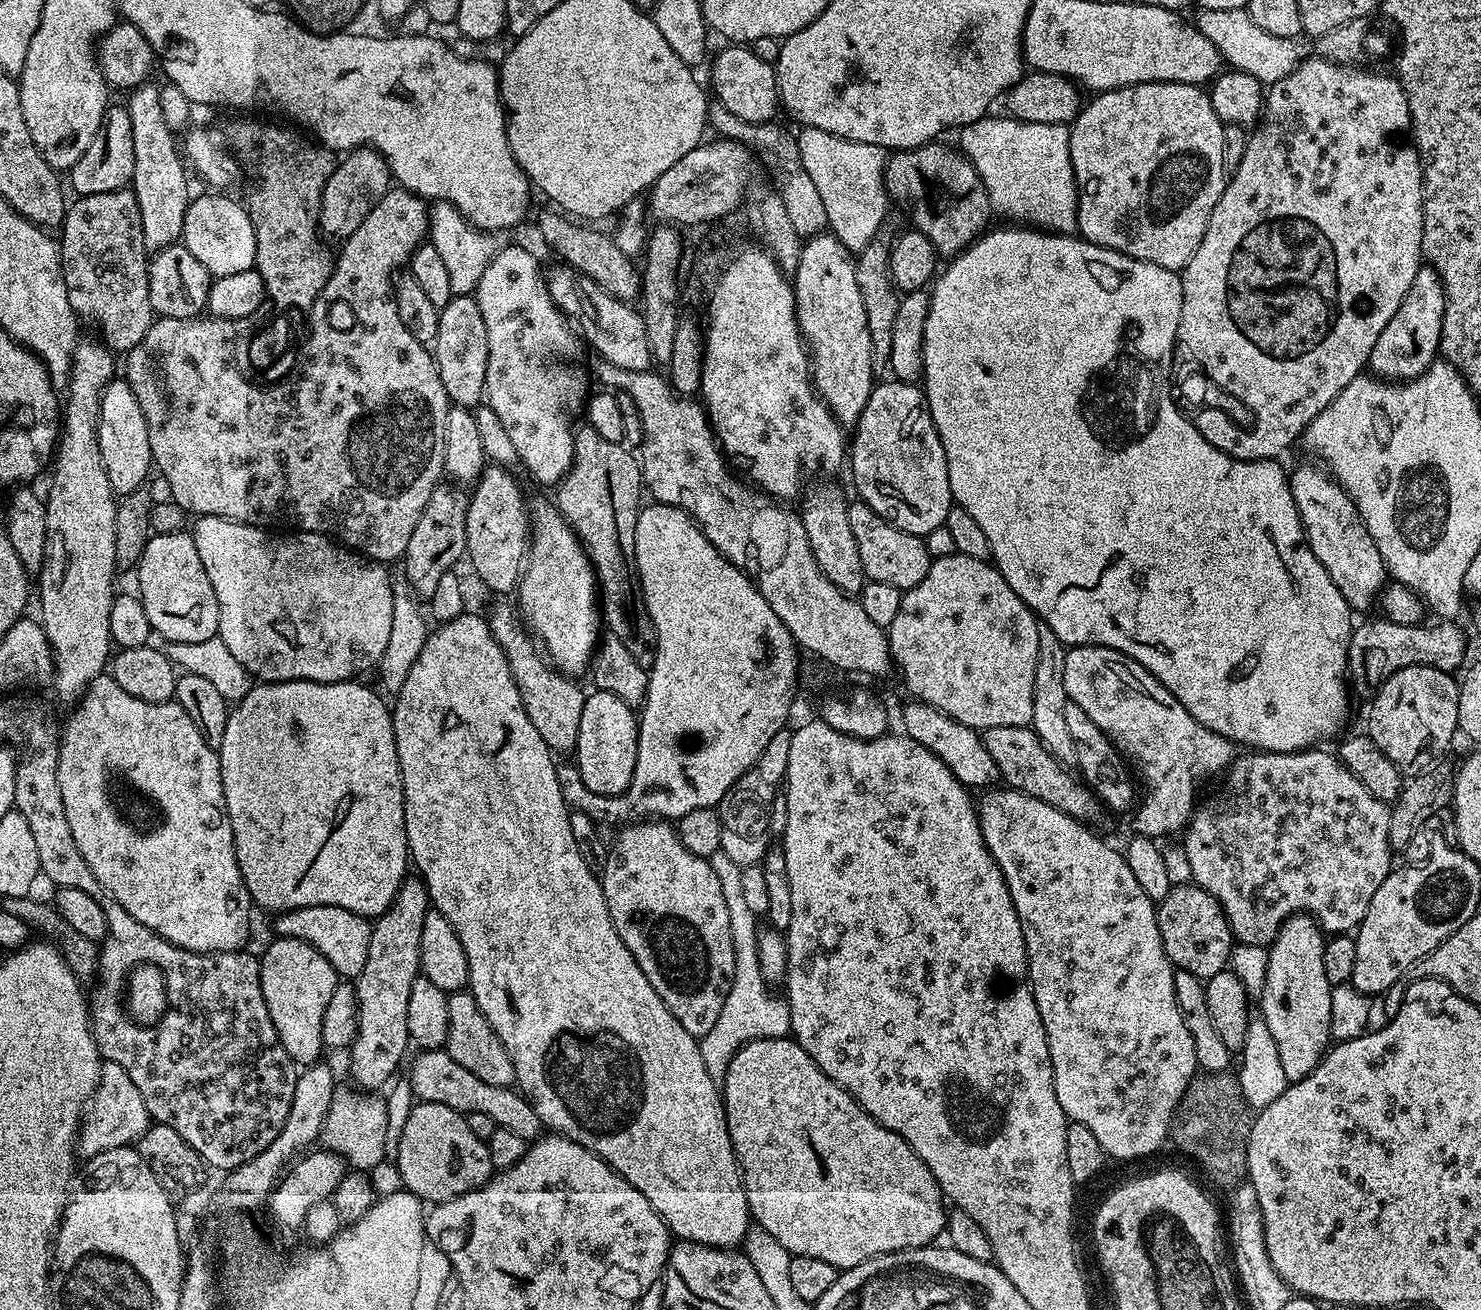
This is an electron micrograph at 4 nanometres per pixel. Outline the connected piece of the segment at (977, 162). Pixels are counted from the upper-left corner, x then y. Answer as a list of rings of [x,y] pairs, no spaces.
[[[989,114],[973,124],[966,124],[959,129],[959,151],[963,152],[982,178],[982,186],[986,186],[986,194],[990,198],[990,206],[997,217],[1005,216],[1005,221],[1019,222],[1024,226],[1035,226],[1040,230],[1072,234],[1077,231],[1076,179],[1070,162],[1069,129],[1063,124],[1043,124],[1034,122],[1027,124],[1025,120],[1003,118],[999,120],[995,114]]]

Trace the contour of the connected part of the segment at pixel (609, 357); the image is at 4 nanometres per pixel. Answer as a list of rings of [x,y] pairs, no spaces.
[[[567,266],[559,267],[553,272],[547,273],[548,289],[552,295],[552,301],[558,305],[561,312],[565,314],[577,312],[580,315],[579,331],[587,343],[588,340],[592,343],[593,350],[600,355],[599,359],[603,363],[613,364],[622,370],[649,371],[653,367],[654,361],[650,354],[650,342],[646,342],[646,326],[643,315],[637,309],[635,312],[631,303],[614,298],[606,290],[602,290],[602,286],[598,286],[585,276],[580,276],[578,280],[580,283],[579,296],[578,293],[572,292],[573,269]]]

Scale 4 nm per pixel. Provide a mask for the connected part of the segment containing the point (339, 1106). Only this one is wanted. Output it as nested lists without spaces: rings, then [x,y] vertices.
[[[338,1088],[332,1096],[330,1110],[324,1116],[319,1145],[341,1156],[355,1171],[373,1171],[386,1154],[386,1140],[390,1118],[385,1102],[372,1092]]]

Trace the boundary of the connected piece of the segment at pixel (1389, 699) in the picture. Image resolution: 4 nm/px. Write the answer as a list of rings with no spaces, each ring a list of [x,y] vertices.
[[[1412,665],[1400,669],[1377,688],[1372,697],[1372,705],[1368,708],[1368,728],[1366,734],[1398,766],[1405,777],[1419,776],[1421,772],[1429,771],[1432,764],[1452,744],[1452,735],[1457,735],[1458,729],[1458,698],[1460,685],[1457,677],[1451,672],[1443,672],[1430,665]]]

